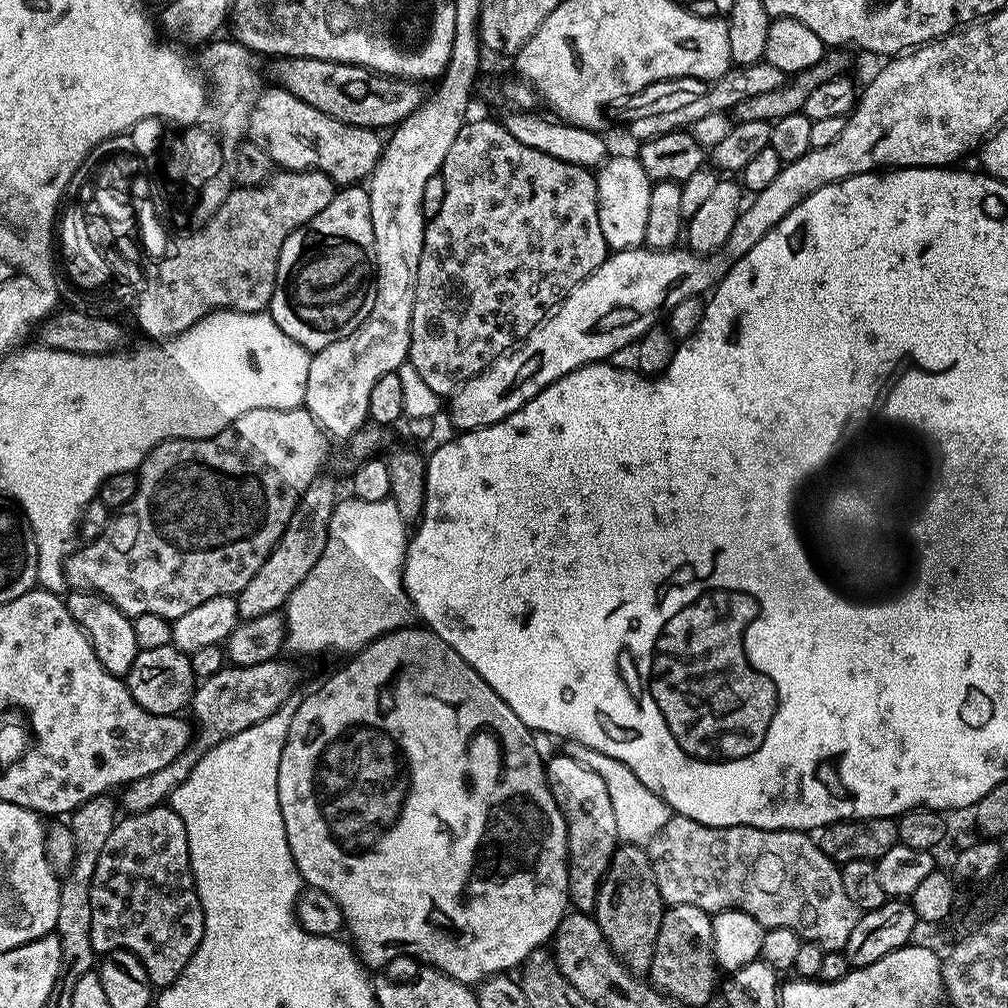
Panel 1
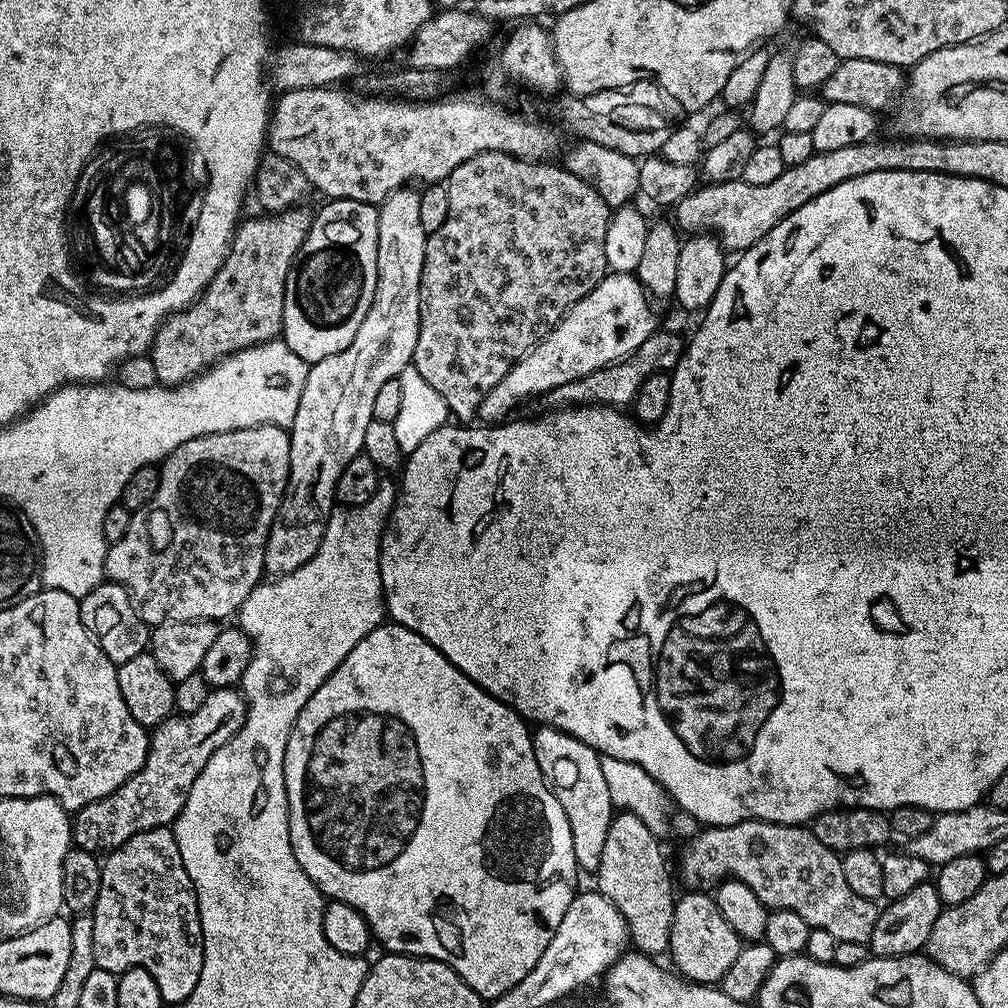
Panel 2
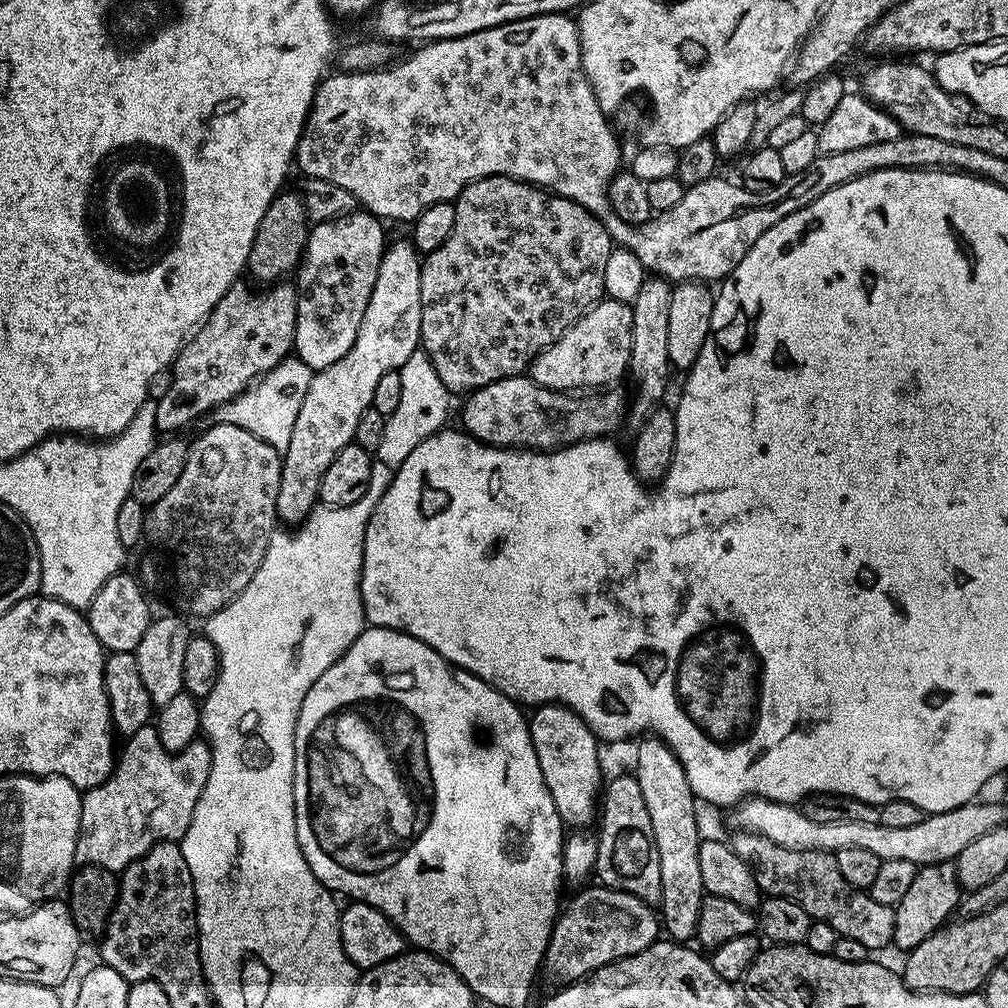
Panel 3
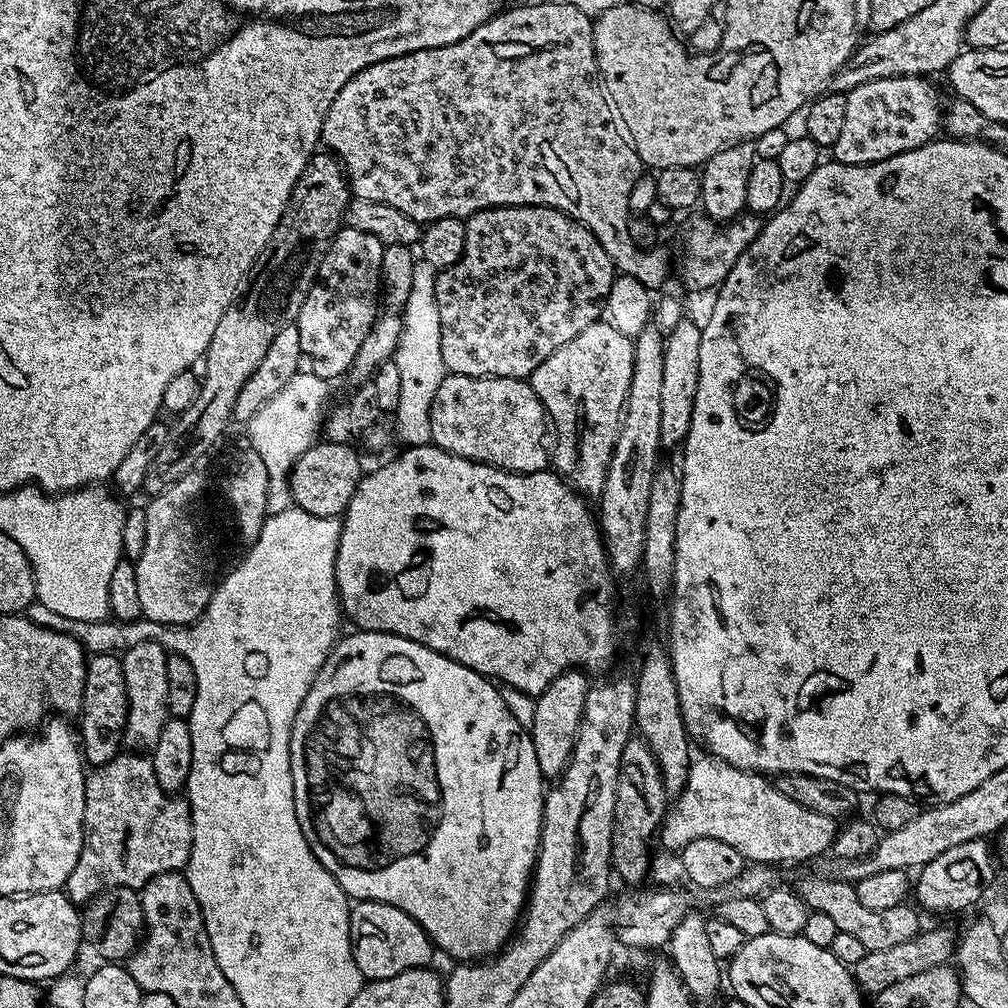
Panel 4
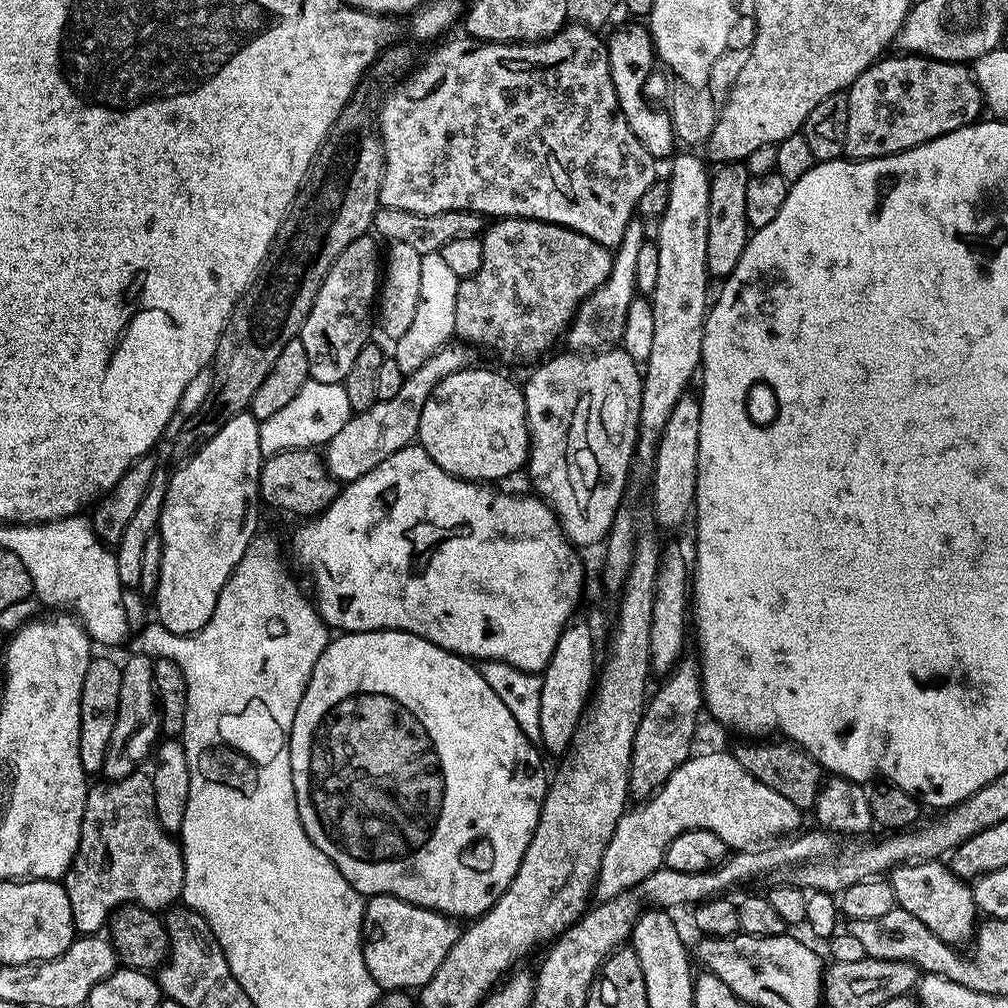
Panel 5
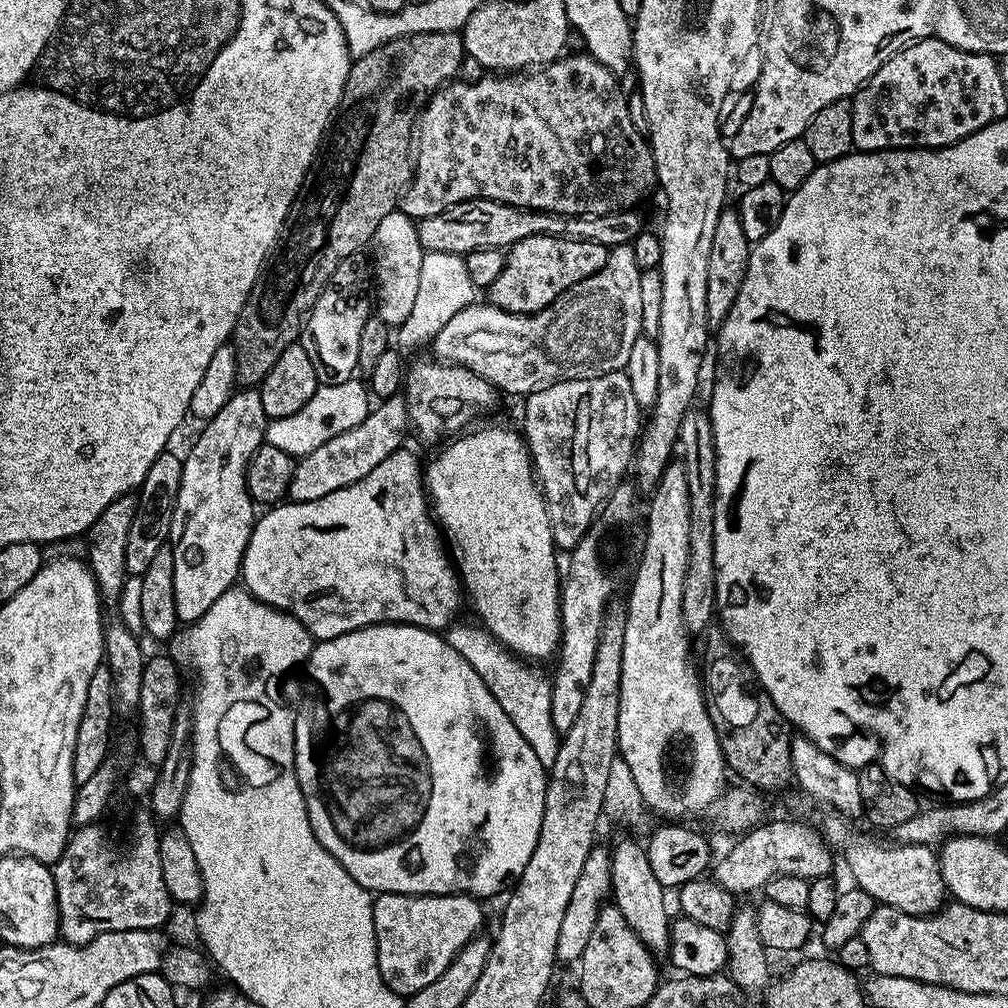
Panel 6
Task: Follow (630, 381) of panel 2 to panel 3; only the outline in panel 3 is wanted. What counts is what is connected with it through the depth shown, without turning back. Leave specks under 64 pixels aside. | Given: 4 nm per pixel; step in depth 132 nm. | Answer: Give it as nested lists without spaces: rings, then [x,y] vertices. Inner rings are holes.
[[[527,375],[511,376],[505,380],[494,382],[490,386],[482,386],[471,393],[464,404],[463,431],[484,444],[493,448],[522,448],[550,452],[553,448],[564,448],[567,444],[577,444],[579,440],[595,440],[608,438],[620,427],[625,427],[630,411],[629,393],[624,393],[620,386],[608,386],[603,391],[596,390],[591,394],[569,394],[555,392],[552,388],[543,388]]]

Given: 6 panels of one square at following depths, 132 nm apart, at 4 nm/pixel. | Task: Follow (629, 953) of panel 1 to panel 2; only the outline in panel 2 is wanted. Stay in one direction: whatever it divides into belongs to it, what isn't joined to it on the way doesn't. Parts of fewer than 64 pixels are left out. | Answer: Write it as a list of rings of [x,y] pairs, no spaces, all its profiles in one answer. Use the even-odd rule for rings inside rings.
[[[623,810],[617,811],[613,815],[612,821],[610,822],[610,830],[606,830],[606,843],[602,845],[602,862],[599,868],[594,873],[594,879],[596,879],[595,887],[604,896],[610,898],[610,902],[614,902],[614,906],[618,906],[618,910],[622,914],[622,918],[626,918],[628,923],[628,934],[631,943],[634,945],[635,951],[643,952],[645,956],[653,958],[660,958],[660,955],[665,955],[668,952],[668,943],[670,942],[670,926],[672,925],[672,919],[674,918],[674,910],[676,909],[677,897],[672,896],[672,876],[668,873],[668,864],[664,861],[664,852],[660,849],[661,841],[648,829],[646,822],[642,822],[642,818],[638,818],[630,812]]]

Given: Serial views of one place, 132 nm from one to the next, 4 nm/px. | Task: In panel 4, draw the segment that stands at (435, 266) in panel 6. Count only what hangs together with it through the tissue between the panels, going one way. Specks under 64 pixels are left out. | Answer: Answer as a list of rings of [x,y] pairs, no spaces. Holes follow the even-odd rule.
[[[415,259],[410,294],[400,314],[403,330],[392,362],[398,366],[401,375],[401,397],[393,419],[396,434],[405,447],[431,443],[430,408],[448,372],[442,362],[441,322],[434,296],[436,274],[437,269],[430,262]]]

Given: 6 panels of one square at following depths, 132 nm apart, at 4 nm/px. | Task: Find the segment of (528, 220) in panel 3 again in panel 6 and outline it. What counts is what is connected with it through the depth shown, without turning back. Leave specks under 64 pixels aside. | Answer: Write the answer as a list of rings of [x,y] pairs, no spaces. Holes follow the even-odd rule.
[[[538,234],[522,238],[522,242],[507,249],[502,274],[486,290],[487,303],[514,314],[534,314],[553,304],[570,286],[590,278],[590,274],[598,274],[606,266],[609,251],[606,246],[598,246],[598,242],[568,240],[565,236]]]

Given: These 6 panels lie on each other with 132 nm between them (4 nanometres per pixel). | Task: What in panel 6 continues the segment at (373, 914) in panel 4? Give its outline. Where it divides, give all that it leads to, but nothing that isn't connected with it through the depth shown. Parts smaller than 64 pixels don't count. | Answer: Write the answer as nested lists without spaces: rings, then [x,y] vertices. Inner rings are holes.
[[[382,892],[373,899],[376,965],[384,984],[402,997],[426,990],[470,941],[481,935],[484,908],[474,896],[404,896]]]

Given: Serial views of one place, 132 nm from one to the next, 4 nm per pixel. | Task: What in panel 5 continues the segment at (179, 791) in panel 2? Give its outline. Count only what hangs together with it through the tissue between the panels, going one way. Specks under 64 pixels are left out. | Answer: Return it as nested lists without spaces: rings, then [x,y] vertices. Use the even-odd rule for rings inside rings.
[[[134,771],[121,780],[93,783],[88,789],[80,845],[72,860],[72,867],[62,881],[70,898],[70,910],[77,933],[99,933],[107,925],[112,913],[124,904],[137,904],[139,908],[149,908],[151,912],[160,914],[183,897],[184,854],[177,837],[158,822],[152,778],[147,771],[143,771]]]

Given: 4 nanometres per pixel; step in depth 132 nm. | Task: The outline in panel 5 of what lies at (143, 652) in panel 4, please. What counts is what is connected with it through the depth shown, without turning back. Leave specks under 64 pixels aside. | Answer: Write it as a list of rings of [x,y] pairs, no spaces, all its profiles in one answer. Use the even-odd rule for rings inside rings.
[[[143,654],[129,655],[128,661],[123,661],[120,673],[122,674],[122,691],[118,693],[118,719],[114,722],[114,735],[110,738],[110,750],[106,754],[103,775],[109,781],[121,780],[137,771],[138,766],[144,760],[144,755],[149,755],[150,748],[144,743],[147,740],[155,741],[158,736],[158,701],[156,687],[154,686],[154,660],[153,657]]]

